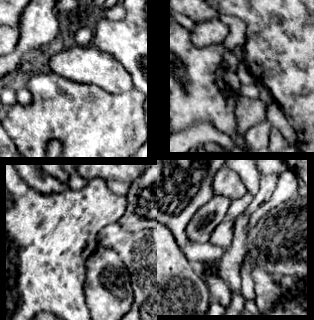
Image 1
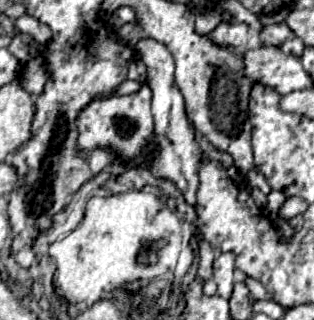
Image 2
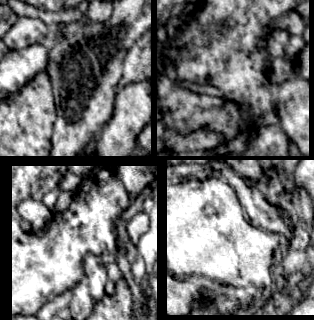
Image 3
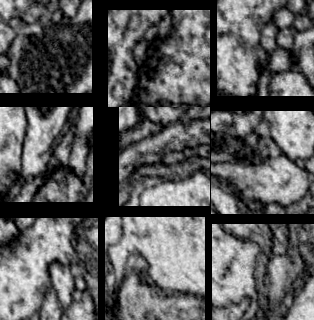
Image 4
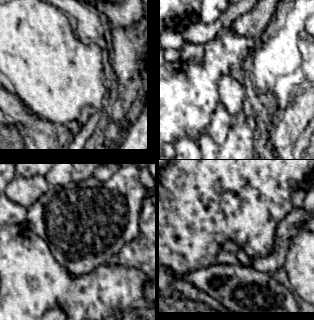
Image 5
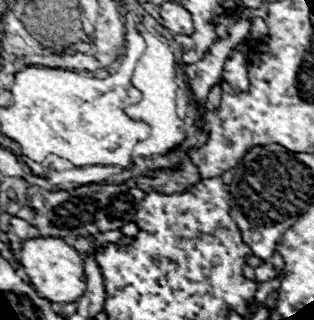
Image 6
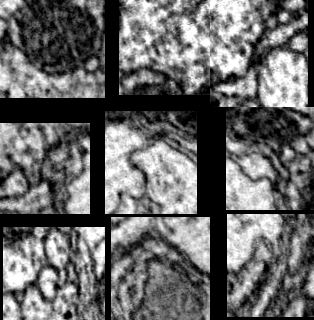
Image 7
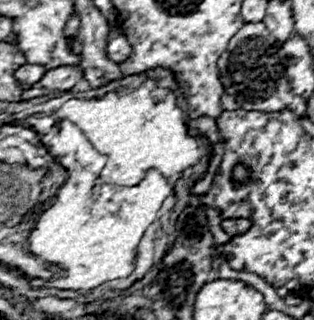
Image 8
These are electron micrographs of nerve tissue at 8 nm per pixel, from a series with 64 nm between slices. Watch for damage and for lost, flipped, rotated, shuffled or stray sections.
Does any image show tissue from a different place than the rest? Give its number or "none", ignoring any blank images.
1

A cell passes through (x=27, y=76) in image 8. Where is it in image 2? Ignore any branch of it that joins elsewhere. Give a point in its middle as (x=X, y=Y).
(x=240, y=303)

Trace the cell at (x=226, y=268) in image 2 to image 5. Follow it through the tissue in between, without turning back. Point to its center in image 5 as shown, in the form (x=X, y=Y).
(x=231, y=92)

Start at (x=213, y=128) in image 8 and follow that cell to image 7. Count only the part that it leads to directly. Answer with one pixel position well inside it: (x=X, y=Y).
(x=141, y=78)

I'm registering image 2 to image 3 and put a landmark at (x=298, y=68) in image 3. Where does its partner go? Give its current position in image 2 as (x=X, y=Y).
(x=10, y=72)

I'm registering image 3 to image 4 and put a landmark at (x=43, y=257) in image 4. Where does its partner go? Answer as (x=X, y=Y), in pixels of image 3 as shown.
(x=74, y=243)

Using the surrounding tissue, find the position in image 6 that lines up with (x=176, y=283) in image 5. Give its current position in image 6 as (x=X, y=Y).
(x=157, y=177)

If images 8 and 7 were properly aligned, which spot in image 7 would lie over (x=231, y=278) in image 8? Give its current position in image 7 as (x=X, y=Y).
(x=256, y=76)

